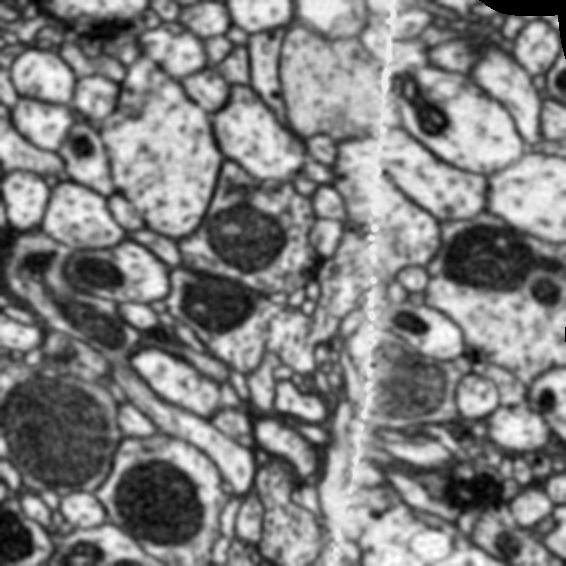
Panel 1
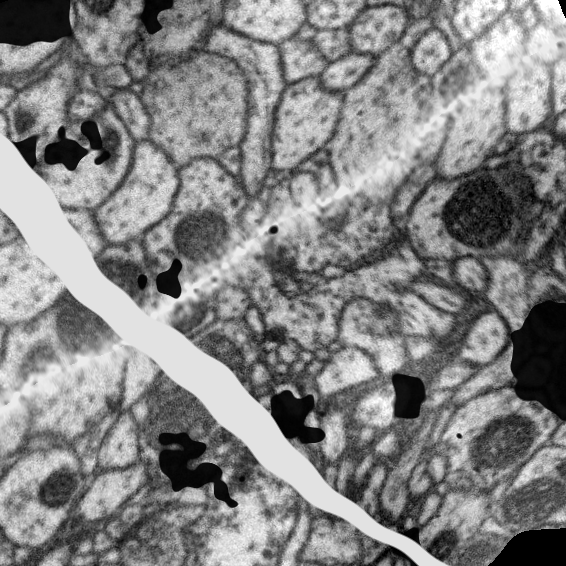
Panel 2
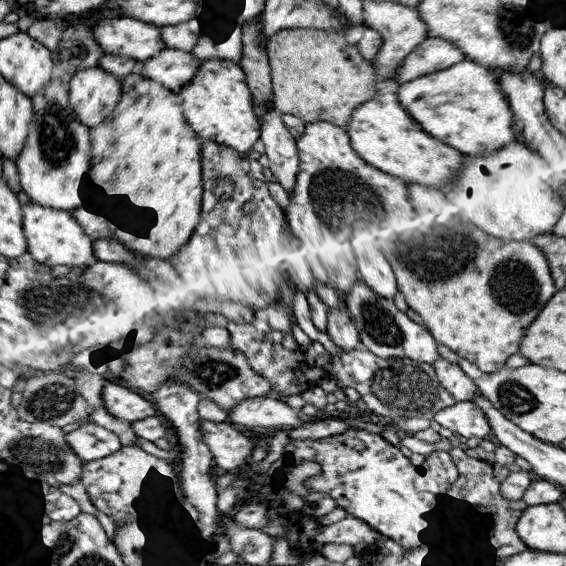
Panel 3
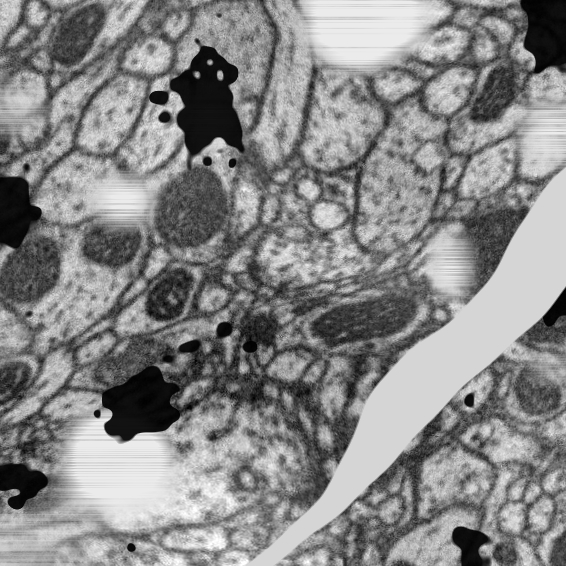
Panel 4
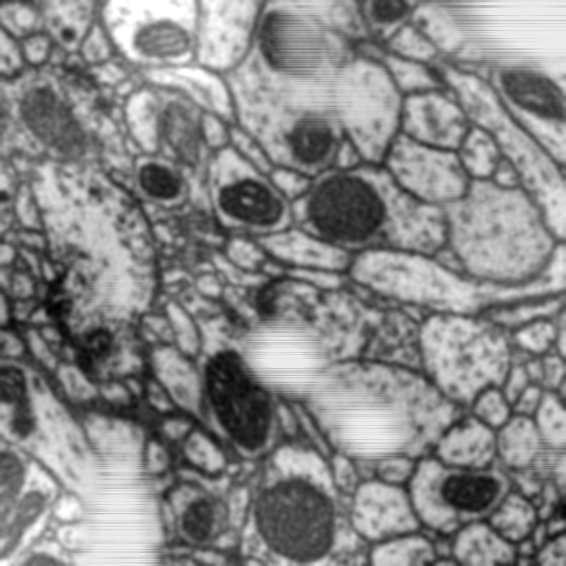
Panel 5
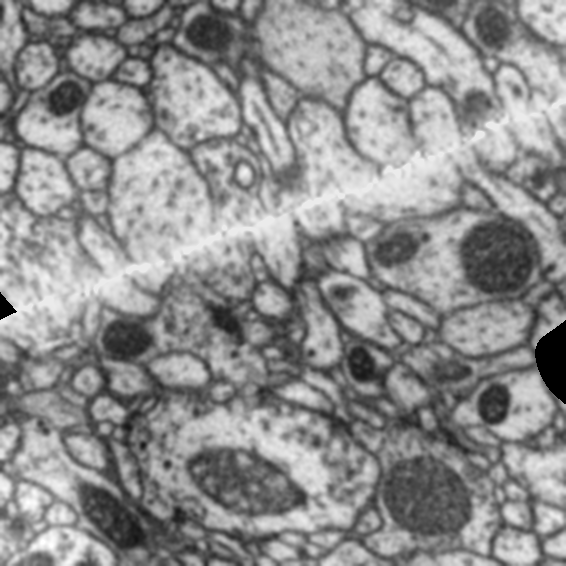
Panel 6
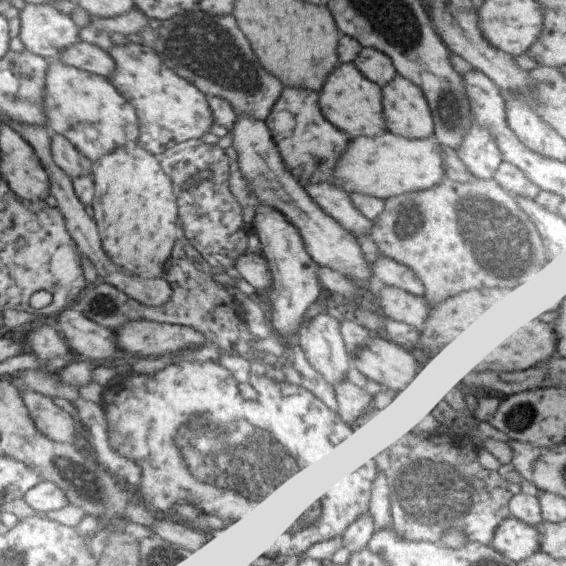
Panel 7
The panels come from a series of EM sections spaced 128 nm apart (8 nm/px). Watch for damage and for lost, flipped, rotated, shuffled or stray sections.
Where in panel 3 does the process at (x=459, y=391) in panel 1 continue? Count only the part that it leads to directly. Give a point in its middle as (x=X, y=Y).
(x=449, y=377)

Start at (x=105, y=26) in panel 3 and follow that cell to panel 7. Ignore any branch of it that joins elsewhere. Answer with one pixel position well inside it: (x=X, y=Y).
(x=43, y=30)

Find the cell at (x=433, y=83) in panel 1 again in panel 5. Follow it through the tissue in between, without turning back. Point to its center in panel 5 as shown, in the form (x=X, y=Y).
(x=434, y=121)

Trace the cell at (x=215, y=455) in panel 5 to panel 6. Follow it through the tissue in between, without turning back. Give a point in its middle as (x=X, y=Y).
(x=86, y=380)

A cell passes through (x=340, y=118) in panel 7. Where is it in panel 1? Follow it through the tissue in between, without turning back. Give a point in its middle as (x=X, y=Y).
(x=447, y=192)

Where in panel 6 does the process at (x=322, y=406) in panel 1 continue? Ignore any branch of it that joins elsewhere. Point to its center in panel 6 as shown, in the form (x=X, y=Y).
(x=179, y=371)

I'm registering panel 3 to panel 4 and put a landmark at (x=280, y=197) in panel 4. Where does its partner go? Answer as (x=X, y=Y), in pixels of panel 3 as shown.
(x=260, y=171)

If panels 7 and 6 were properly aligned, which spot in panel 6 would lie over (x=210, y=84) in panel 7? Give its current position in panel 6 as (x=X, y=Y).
(x=219, y=67)

